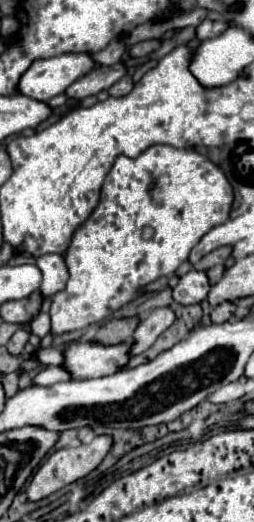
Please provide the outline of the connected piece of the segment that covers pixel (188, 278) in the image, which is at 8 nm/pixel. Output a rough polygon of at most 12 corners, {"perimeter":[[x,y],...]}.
{"perimeter":[[203,271],[185,273],[173,287],[181,305],[201,303],[209,293]]}

